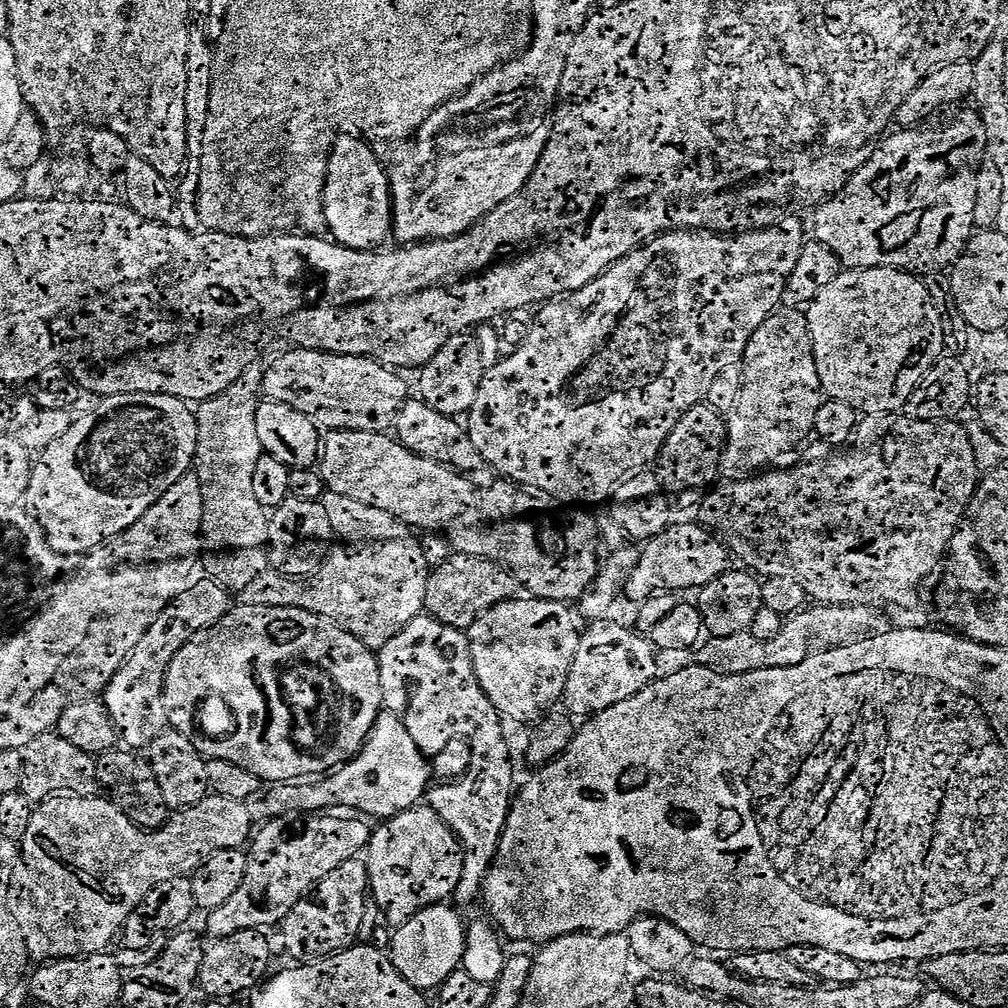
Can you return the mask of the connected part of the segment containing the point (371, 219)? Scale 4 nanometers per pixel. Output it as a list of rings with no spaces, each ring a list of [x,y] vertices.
[[[336,139],[332,142],[332,150],[328,154],[328,169],[324,179],[324,220],[330,220],[326,230],[334,230],[333,240],[338,239],[338,234],[346,234],[341,243],[350,250],[371,252],[387,245],[392,236],[392,185],[390,172],[380,165],[373,145],[367,139]]]

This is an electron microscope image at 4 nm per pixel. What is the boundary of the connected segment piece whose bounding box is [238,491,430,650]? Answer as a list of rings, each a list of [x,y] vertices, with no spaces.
[[[325,491],[322,496],[322,503],[326,514],[330,514],[330,526],[332,527],[333,537],[338,543],[329,551],[328,559],[320,566],[318,573],[318,581],[316,592],[308,593],[308,588],[303,579],[289,578],[280,572],[271,570],[258,574],[258,578],[254,578],[254,582],[250,582],[250,586],[246,586],[238,594],[238,600],[241,600],[245,609],[249,608],[301,608],[307,612],[313,612],[319,616],[324,616],[327,620],[332,620],[340,628],[345,628],[350,634],[354,634],[354,638],[358,638],[364,645],[373,650],[379,650],[382,646],[386,646],[386,642],[390,642],[390,638],[394,638],[398,634],[402,634],[402,630],[406,630],[408,623],[414,618],[420,616],[424,612],[424,603],[426,602],[426,582],[428,581],[428,573],[430,571],[430,563],[424,557],[424,548],[416,541],[417,533],[409,528],[407,524],[402,523],[398,518],[394,518],[394,514],[386,514],[386,510],[374,510],[374,506],[366,506],[362,502],[358,502],[354,498],[346,498],[346,494],[334,494]]]

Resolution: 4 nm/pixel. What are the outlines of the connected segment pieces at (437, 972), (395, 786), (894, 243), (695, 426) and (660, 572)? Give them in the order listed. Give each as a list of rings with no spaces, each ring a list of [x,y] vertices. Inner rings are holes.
[[[447,903],[430,906],[418,914],[414,914],[414,918],[410,918],[394,932],[396,935],[396,952],[394,951],[396,969],[400,971],[402,978],[406,978],[406,982],[410,982],[421,990],[439,989],[440,985],[446,982],[446,978],[450,978],[450,974],[457,971],[463,962],[466,924],[465,921],[460,921],[458,913],[451,912],[448,907]]]
[[[382,710],[359,754],[323,777],[322,796],[324,792],[324,804],[328,807],[325,809],[351,810],[368,818],[377,816],[380,822],[391,820],[399,812],[415,808],[425,799],[434,780],[434,770],[465,775],[471,769],[472,747],[467,740],[452,739],[435,757],[432,768],[429,764],[429,759],[406,729],[403,717]]]
[[[971,111],[960,112],[945,124],[933,123],[931,126],[896,130],[896,133],[893,131],[873,151],[872,157],[848,179],[842,190],[827,197],[815,209],[815,239],[826,245],[840,259],[845,269],[896,268],[899,272],[925,274],[924,272],[940,272],[943,268],[951,269],[964,255],[964,249],[976,228],[976,183],[980,164],[986,159],[988,151],[986,126],[979,111]]]
[[[707,402],[695,404],[689,412],[684,413],[678,426],[670,430],[662,446],[658,461],[661,489],[665,493],[668,491],[682,507],[695,509],[705,493],[709,491],[710,485],[717,479],[716,471],[722,468],[725,439],[725,417],[713,410]]]
[[[696,522],[665,527],[641,548],[644,549],[635,557],[626,585],[626,596],[635,602],[647,600],[656,593],[682,594],[687,588],[704,588],[727,573],[724,571],[730,561],[724,541]]]

